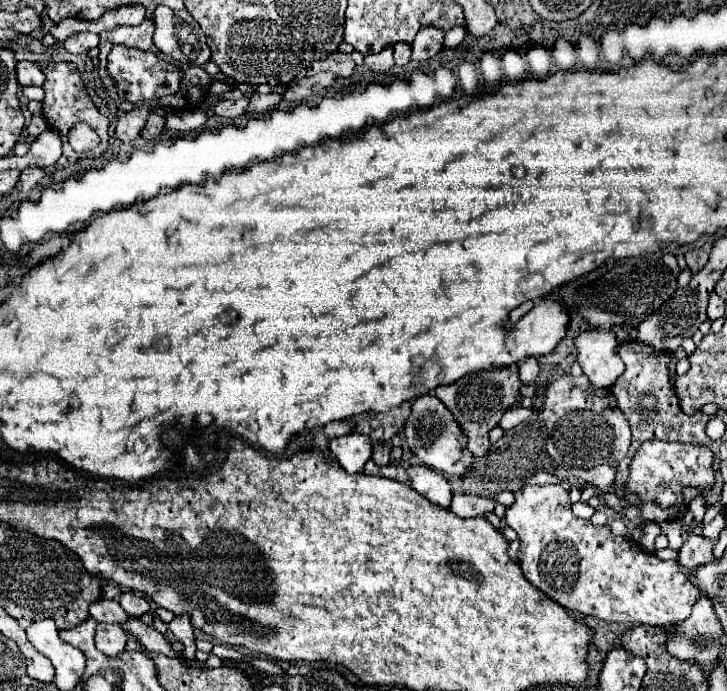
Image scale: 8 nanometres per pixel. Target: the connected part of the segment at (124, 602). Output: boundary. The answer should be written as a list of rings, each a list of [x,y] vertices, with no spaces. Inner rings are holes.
[[[123,592],[121,594],[121,606],[129,618],[139,618],[139,616],[149,612],[149,602],[135,592]]]

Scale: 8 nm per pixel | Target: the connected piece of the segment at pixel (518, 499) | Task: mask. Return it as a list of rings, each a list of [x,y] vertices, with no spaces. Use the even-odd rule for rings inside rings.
[[[525,486],[515,492],[515,504],[507,508],[507,526],[519,536],[519,564],[525,578],[537,586],[547,598],[561,604],[571,612],[583,616],[595,616],[605,622],[619,624],[649,624],[649,626],[677,626],[691,616],[693,604],[701,592],[693,586],[687,574],[675,560],[659,560],[655,554],[647,554],[635,540],[613,536],[609,526],[593,526],[589,520],[581,520],[571,512],[569,492],[563,486]]]

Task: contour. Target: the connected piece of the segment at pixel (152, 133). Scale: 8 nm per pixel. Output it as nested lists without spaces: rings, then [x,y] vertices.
[[[149,114],[147,124],[145,124],[145,128],[143,128],[141,136],[143,136],[143,138],[147,138],[147,140],[159,138],[159,136],[161,136],[161,132],[163,132],[163,128],[165,128],[165,120],[163,120],[161,116],[157,116],[157,114]]]

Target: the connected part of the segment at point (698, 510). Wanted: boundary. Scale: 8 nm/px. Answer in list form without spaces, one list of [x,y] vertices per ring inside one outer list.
[[[697,496],[697,498],[691,500],[691,504],[689,504],[689,512],[693,514],[693,524],[687,526],[687,532],[689,532],[689,534],[703,522],[705,510],[707,510],[707,508],[705,508],[705,498],[703,498],[703,496]]]

